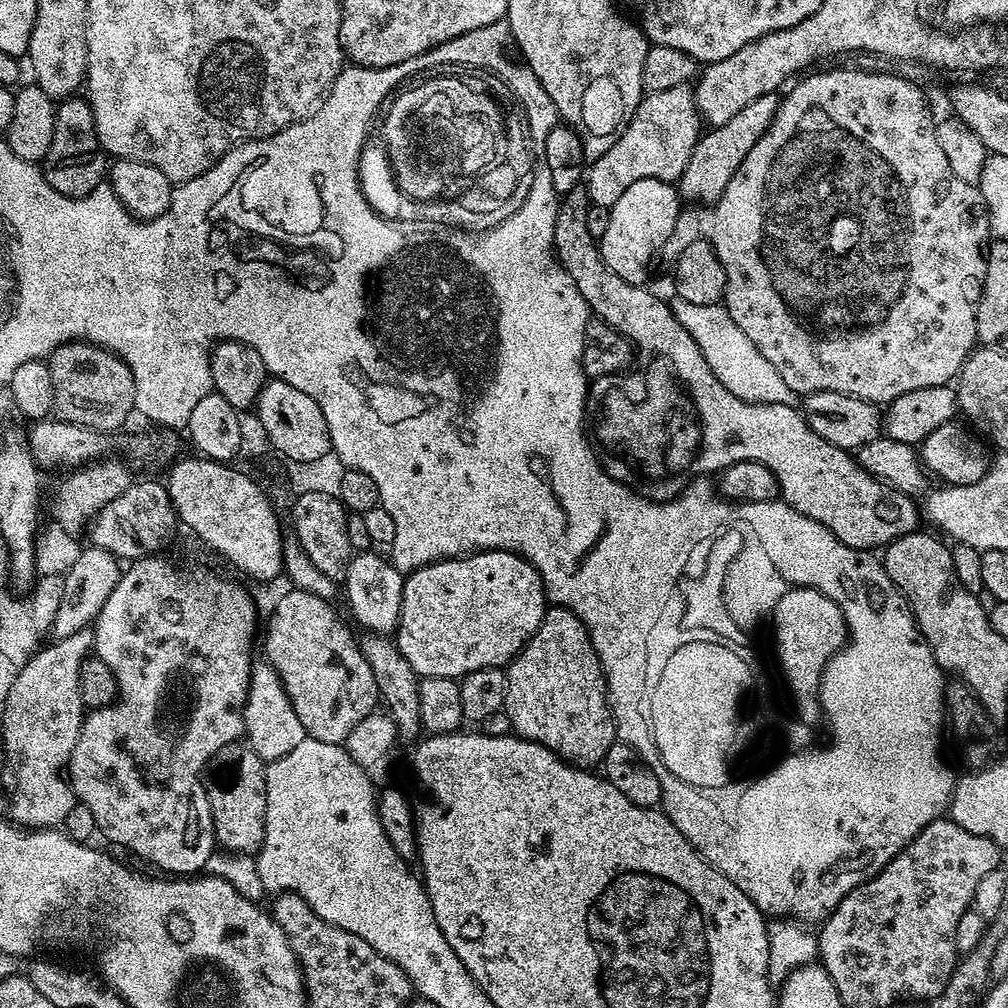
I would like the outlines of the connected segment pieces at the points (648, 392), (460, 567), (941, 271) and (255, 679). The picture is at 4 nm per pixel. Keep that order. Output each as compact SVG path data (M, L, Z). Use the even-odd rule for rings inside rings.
M577 186L574 190L567 192L561 200L564 201L561 204L559 201L558 207L554 212L553 223L554 242L552 246L556 249L556 258L578 286L578 290L585 302L588 303L589 309L599 319L606 321L611 328L618 330L624 335L624 339L634 346L634 367L631 370L625 370L614 376L595 377L589 383L588 397L584 399L586 435L591 443L593 452L596 453L597 462L604 467L606 474L610 474L619 484L626 485L626 487L643 496L646 500L672 502L675 501L676 497L686 487L684 472L688 475L688 478L708 478L711 477L711 472L719 474L724 469L729 468L734 462L742 462L743 460L762 462L774 474L774 478L780 487L779 495L782 497L784 503L791 506L794 510L798 510L798 514L806 514L806 518L814 518L814 522L818 522L822 526L829 528L834 534L834 538L838 538L846 546L861 550L876 550L876 547L879 549L881 546L886 546L891 540L898 539L899 536L905 536L917 531L919 524L916 523L922 520L922 516L918 511L918 504L915 504L917 501L913 497L907 496L905 492L899 492L896 488L889 486L889 484L883 484L882 481L877 480L865 468L860 467L859 459L849 449L834 446L830 442L826 442L826 438L818 438L818 434L814 434L814 430L810 430L810 426L796 408L791 408L785 404L750 404L748 401L730 394L730 390L726 390L726 386L722 386L722 382L718 382L718 378L714 378L714 370L710 370L706 358L702 358L702 350L698 350L698 342L694 342L694 338L689 334L687 324L678 322L678 318L672 312L671 303L667 299L659 300L654 293L647 292L647 287L631 284L622 278L618 278L618 274L614 274L614 270L610 270L610 266L606 266L606 262L600 256L598 241L592 237L590 230L586 230L586 214L588 213L590 203L587 187Z
M481 550L471 554L465 554L446 560L436 560L433 564L422 566L418 570L407 573L402 586L402 602L400 603L400 621L394 633L396 648L406 658L417 677L426 676L451 676L459 678L470 674L474 670L483 668L504 668L512 663L512 659L519 654L528 643L529 638L536 633L538 626L542 622L546 611L546 597L544 595L544 584L540 581L538 570L524 557L516 552L506 552L503 550Z
M859 66L834 68L830 72L813 71L808 74L813 76L797 79L797 84L783 93L772 125L758 142L754 142L754 150L742 158L742 166L734 170L734 178L726 182L722 198L711 209L710 242L722 262L722 270L726 270L723 307L727 308L728 316L734 318L738 330L742 330L744 339L782 374L782 382L786 382L790 390L798 394L845 392L871 404L886 406L898 398L898 394L910 390L951 385L960 375L960 367L977 347L976 315L988 265L985 252L990 240L990 221L979 187L962 182L954 170L950 170L950 161L942 146L938 146L937 121L932 120L921 85L895 71L880 71Z
M267 662L257 663L252 669L252 678L248 682L248 697L244 699L243 713L243 735L246 737L246 743L266 762L290 754L290 750L294 750L298 742L306 739L302 722L298 722L298 714L294 714L294 706L286 690L281 686L278 674Z

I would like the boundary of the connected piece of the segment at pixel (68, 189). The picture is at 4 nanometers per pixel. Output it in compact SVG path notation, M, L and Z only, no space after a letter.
M77 94L59 101L54 118L54 142L50 142L50 150L42 161L46 182L63 196L85 196L105 183L109 167L106 153L98 142L94 114L87 99Z

